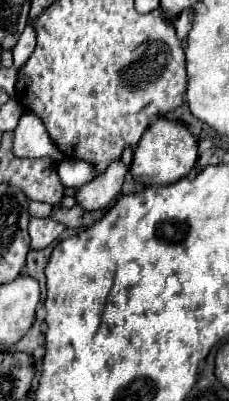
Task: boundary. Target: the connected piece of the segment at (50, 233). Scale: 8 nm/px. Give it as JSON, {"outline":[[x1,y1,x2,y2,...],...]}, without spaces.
{"outline":[[31,218,29,222,29,236,31,236,31,248,43,250,49,244,53,244,61,234,65,226,51,218]]}

